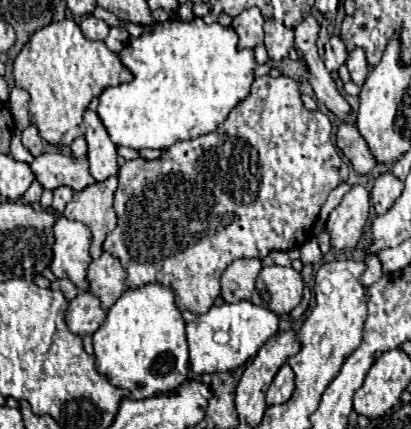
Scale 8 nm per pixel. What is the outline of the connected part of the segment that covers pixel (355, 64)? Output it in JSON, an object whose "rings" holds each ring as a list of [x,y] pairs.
{"rings":[[[352,49],[350,51],[346,67],[348,67],[350,77],[352,77],[352,81],[356,85],[362,85],[364,79],[366,79],[366,75],[368,75],[368,71],[370,71],[368,65],[366,65],[366,61],[364,61],[364,51],[362,49]]]}

